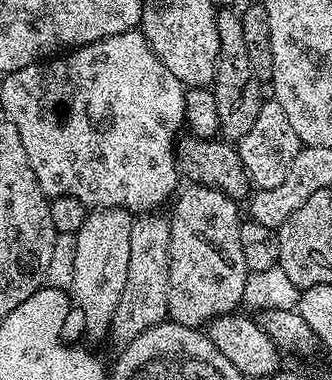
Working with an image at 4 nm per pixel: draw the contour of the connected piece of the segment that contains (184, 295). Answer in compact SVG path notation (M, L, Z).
M188 184L174 198L175 210L169 213L171 242L169 243L169 307L167 316L190 329L206 326L214 317L236 312L243 305L243 292L248 270L245 255L241 251L240 206L232 197L226 197L220 189Z

